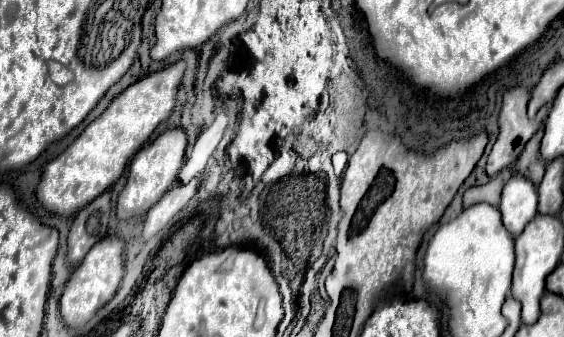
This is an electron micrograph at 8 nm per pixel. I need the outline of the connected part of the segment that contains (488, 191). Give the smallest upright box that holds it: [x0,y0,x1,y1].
[463,169,513,207]

